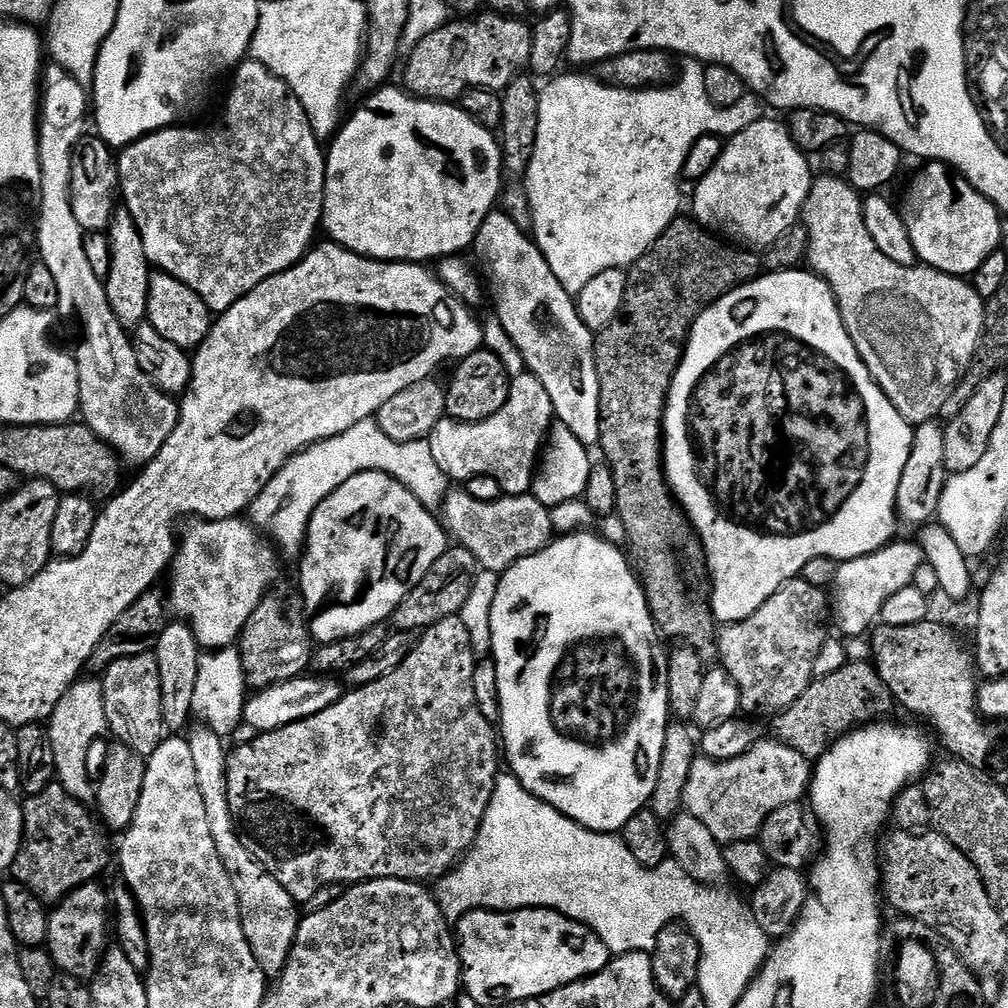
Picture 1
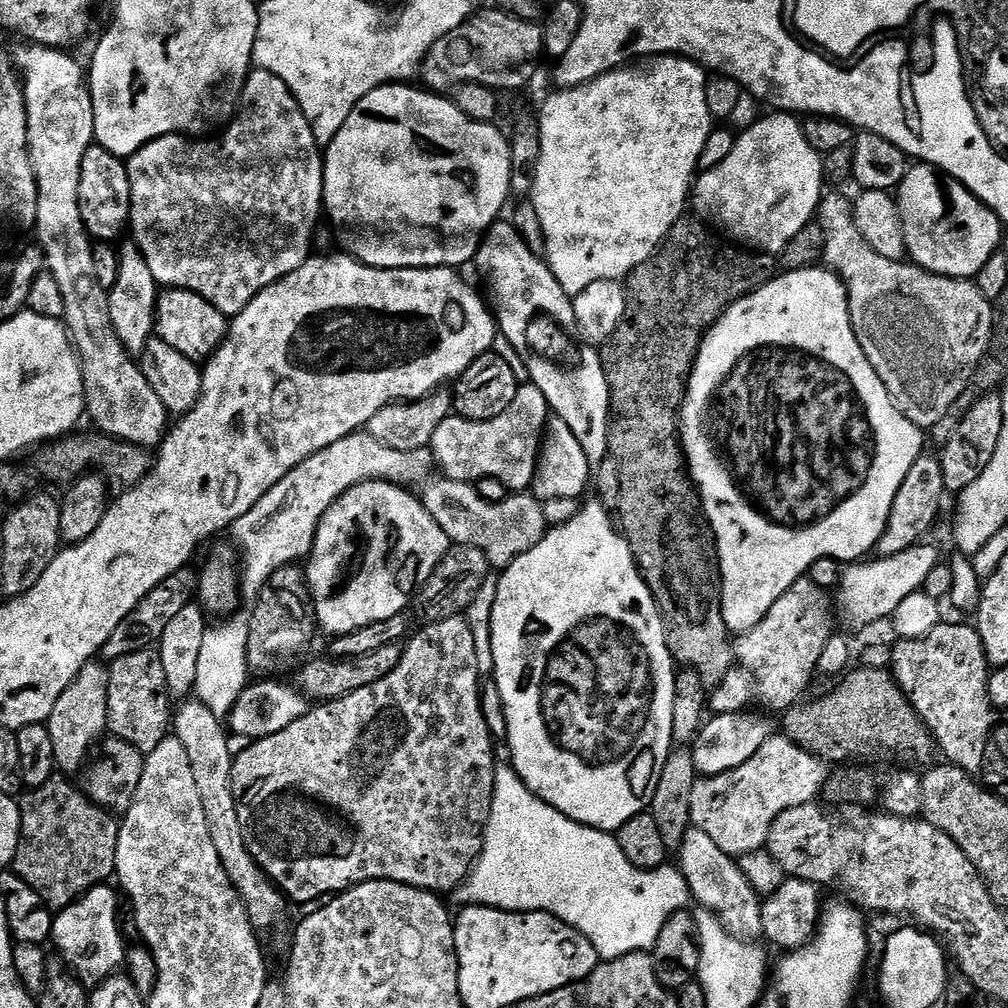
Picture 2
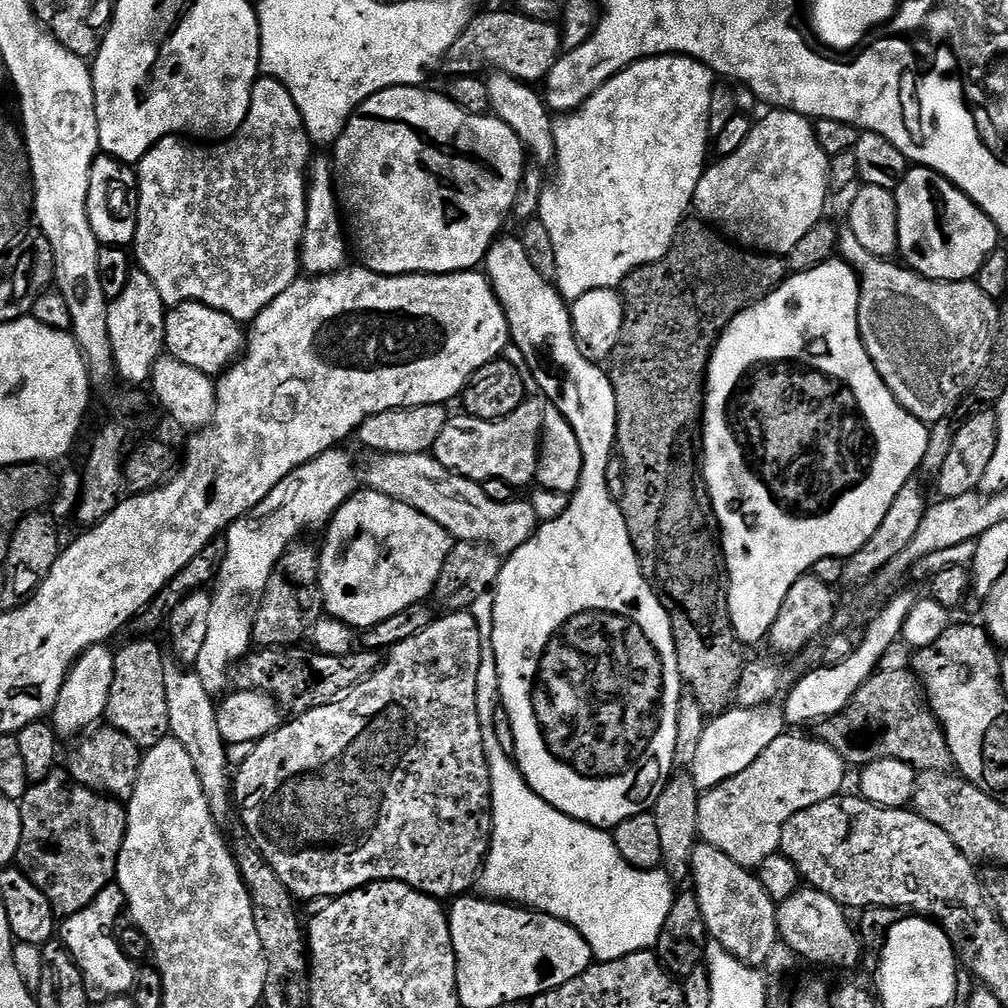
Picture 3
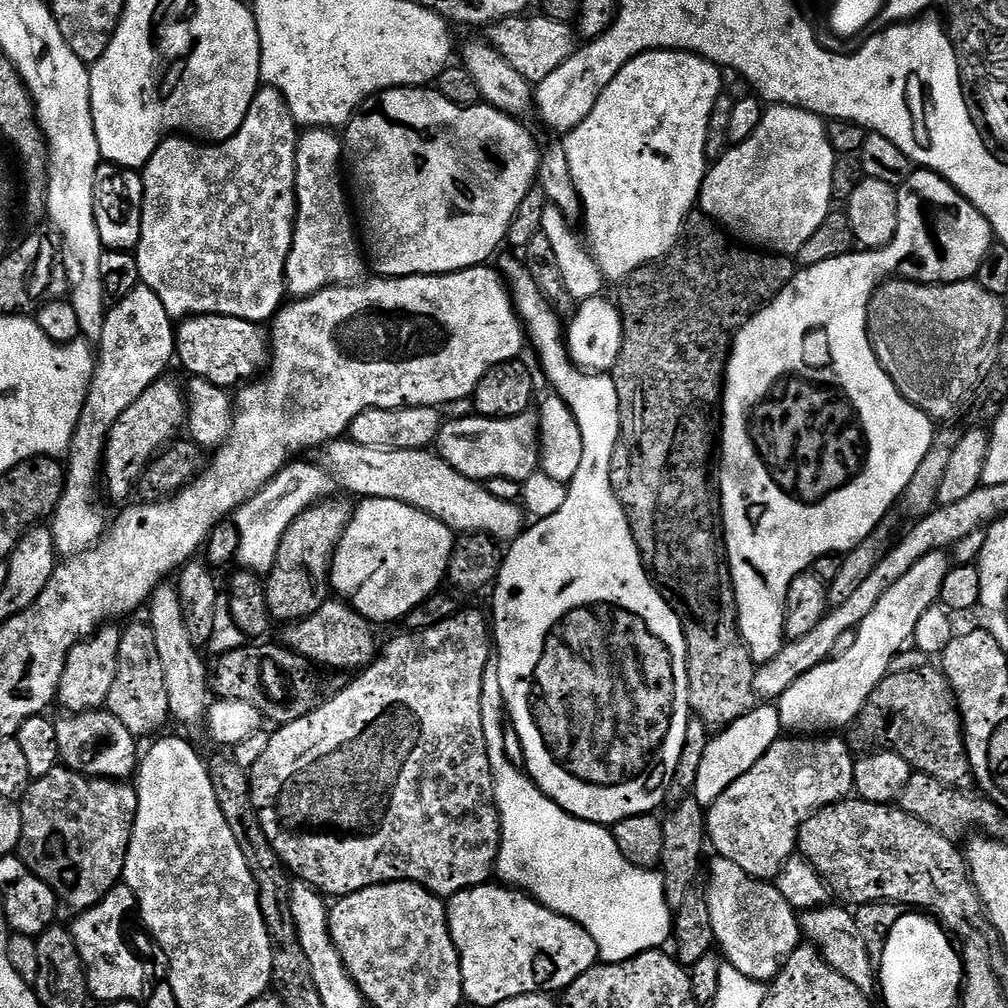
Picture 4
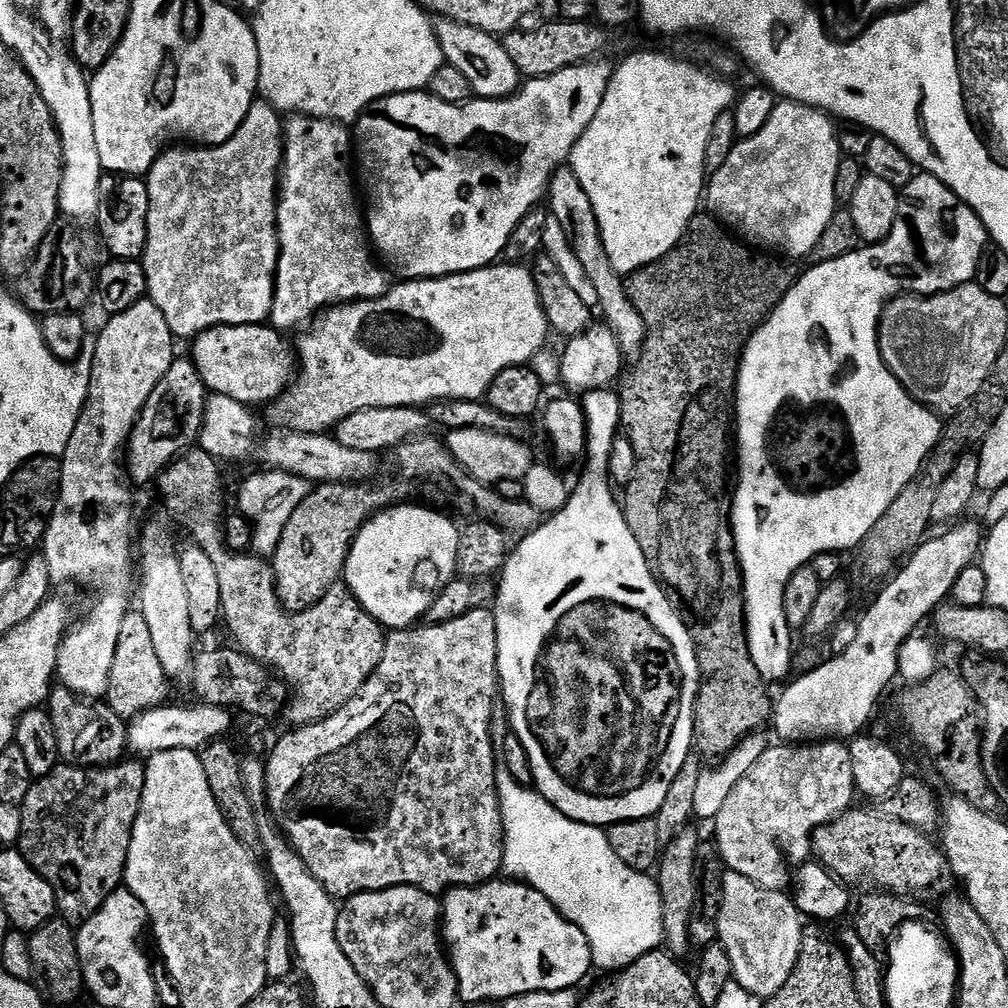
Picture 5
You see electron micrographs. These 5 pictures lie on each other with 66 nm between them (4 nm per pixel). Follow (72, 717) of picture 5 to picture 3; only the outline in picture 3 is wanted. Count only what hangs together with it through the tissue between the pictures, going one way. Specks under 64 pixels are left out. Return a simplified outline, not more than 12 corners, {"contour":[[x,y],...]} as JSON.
{"contour":[[100,726],[73,744],[66,771],[114,800],[132,797],[142,750]]}

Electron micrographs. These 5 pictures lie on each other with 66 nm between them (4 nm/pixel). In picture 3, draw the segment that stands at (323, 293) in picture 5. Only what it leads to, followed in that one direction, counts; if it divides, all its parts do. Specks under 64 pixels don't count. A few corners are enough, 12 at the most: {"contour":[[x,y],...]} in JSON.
{"contour":[[334,164],[308,169],[300,266],[328,276],[350,256]]}

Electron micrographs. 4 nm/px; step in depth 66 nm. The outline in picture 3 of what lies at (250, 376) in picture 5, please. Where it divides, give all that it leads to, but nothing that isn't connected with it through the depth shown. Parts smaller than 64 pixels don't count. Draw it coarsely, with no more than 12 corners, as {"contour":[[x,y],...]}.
{"contour":[[193,300],[169,307],[167,355],[213,378],[241,359],[246,328]]}

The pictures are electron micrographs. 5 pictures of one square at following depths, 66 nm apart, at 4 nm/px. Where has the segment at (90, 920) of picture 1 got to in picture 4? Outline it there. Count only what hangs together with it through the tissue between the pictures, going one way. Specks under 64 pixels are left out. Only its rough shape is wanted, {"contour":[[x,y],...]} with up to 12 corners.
{"contour":[[121,882],[71,921],[88,995],[115,1006],[145,995],[124,941],[136,895]]}

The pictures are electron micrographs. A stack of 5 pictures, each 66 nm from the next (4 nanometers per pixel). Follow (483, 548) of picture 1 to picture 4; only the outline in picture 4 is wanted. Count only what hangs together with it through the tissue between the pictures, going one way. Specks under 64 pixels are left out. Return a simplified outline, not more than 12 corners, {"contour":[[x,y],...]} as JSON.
{"contour":[[325,444],[345,493],[430,514],[453,533],[511,542],[519,503],[494,498],[435,451]]}

